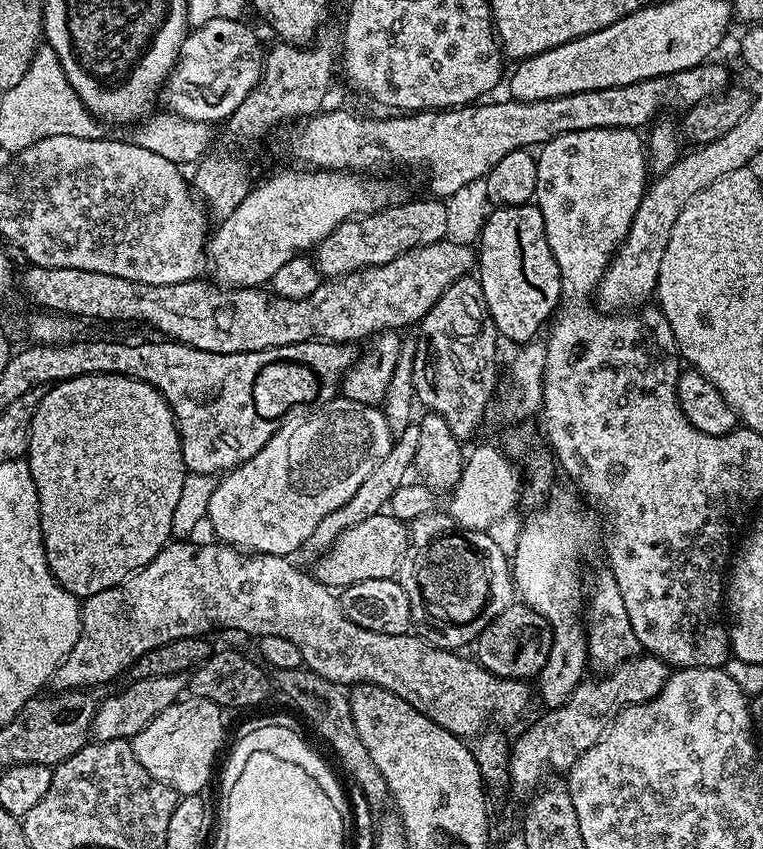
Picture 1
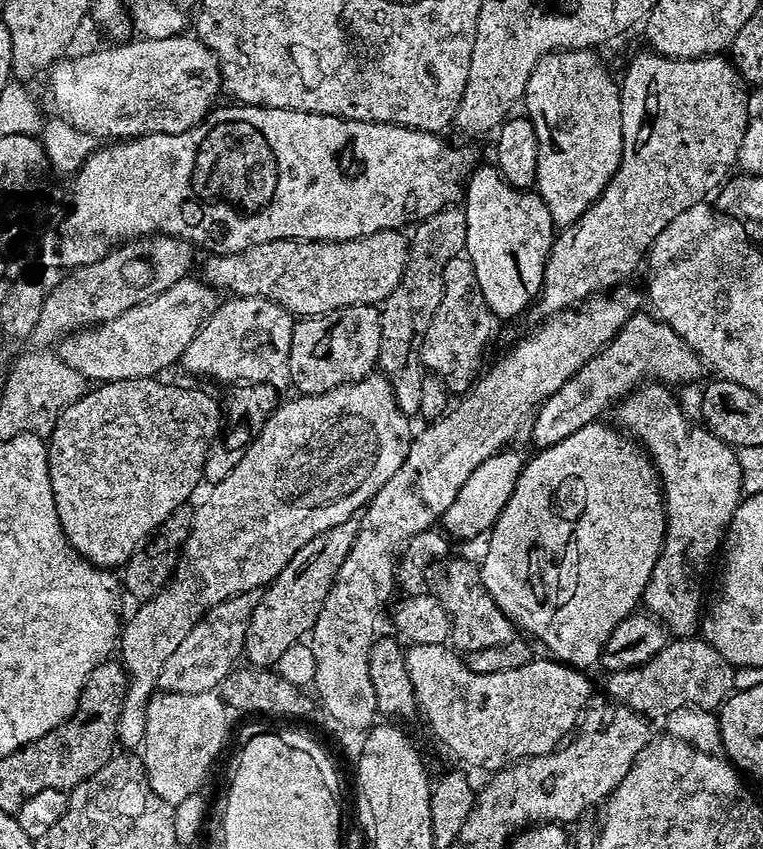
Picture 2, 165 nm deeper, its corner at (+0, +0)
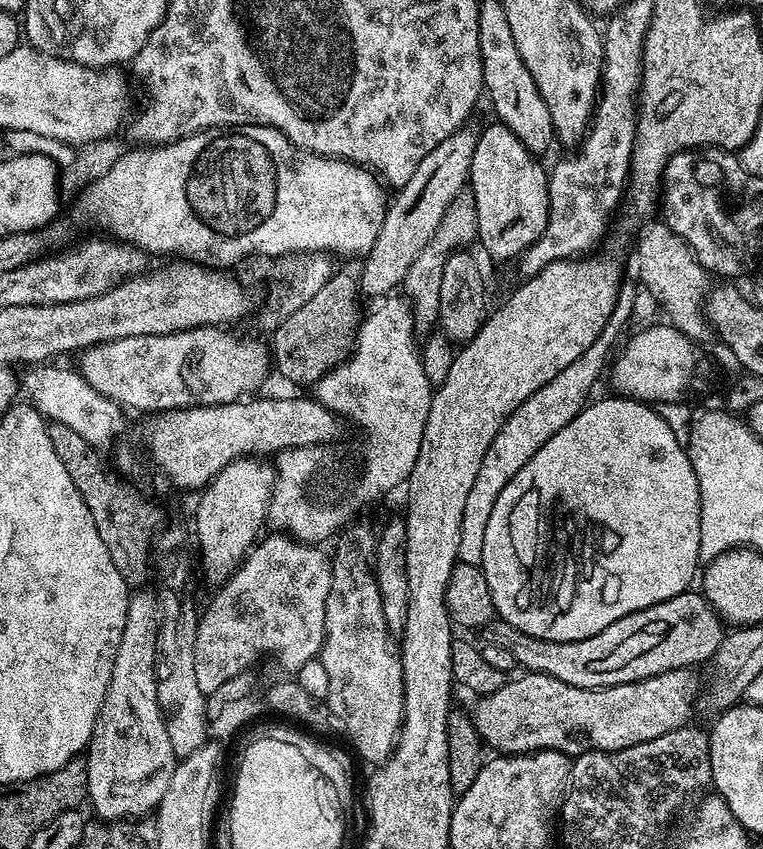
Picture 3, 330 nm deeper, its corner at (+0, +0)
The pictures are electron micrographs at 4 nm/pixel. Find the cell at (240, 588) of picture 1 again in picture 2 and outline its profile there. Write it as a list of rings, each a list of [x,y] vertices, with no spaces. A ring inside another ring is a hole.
[[[414,644],[404,653],[406,670],[414,686],[416,703],[422,716],[424,712],[425,718],[428,719],[433,734],[458,759],[465,760],[469,764],[469,769],[485,768],[485,773],[488,774],[499,772],[509,764],[526,760],[529,756],[550,754],[560,747],[569,739],[582,713],[593,699],[592,684],[584,677],[587,675],[581,669],[573,668],[570,664],[562,664],[555,658],[543,659],[530,659],[514,670],[478,674],[470,670],[468,663],[451,647],[443,644]]]

